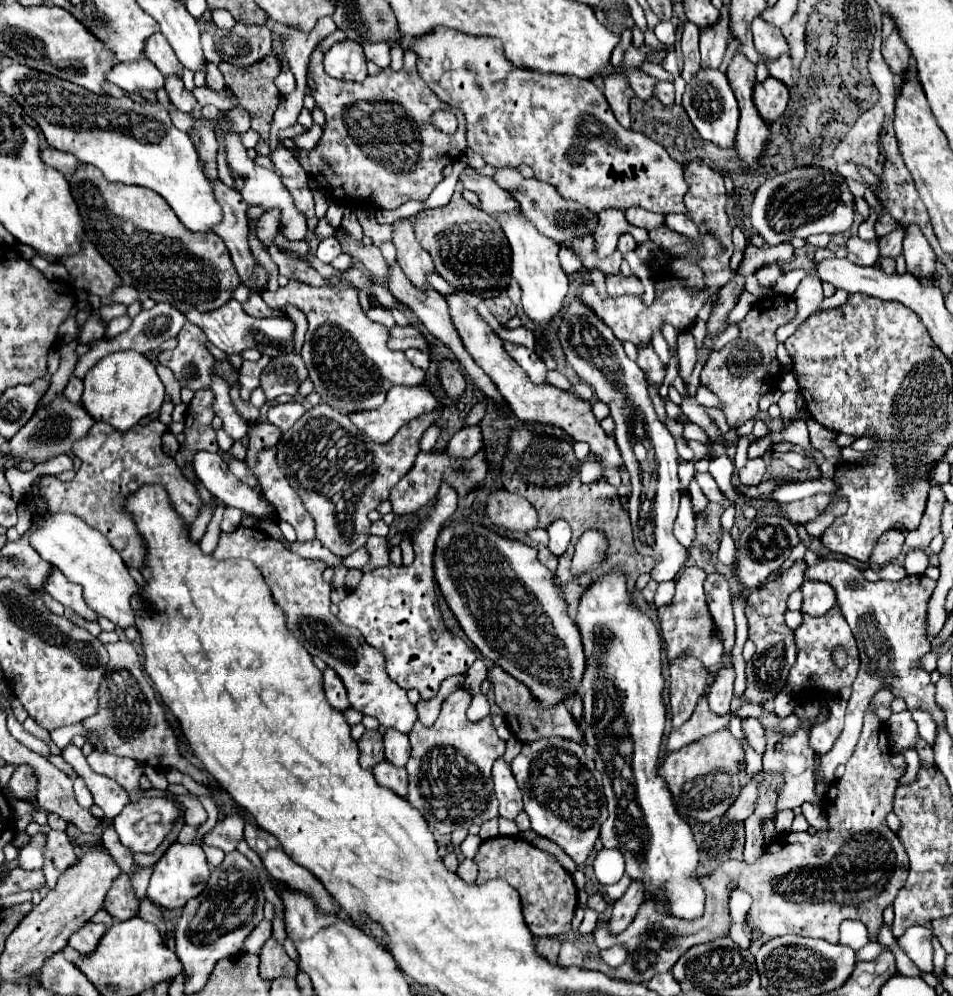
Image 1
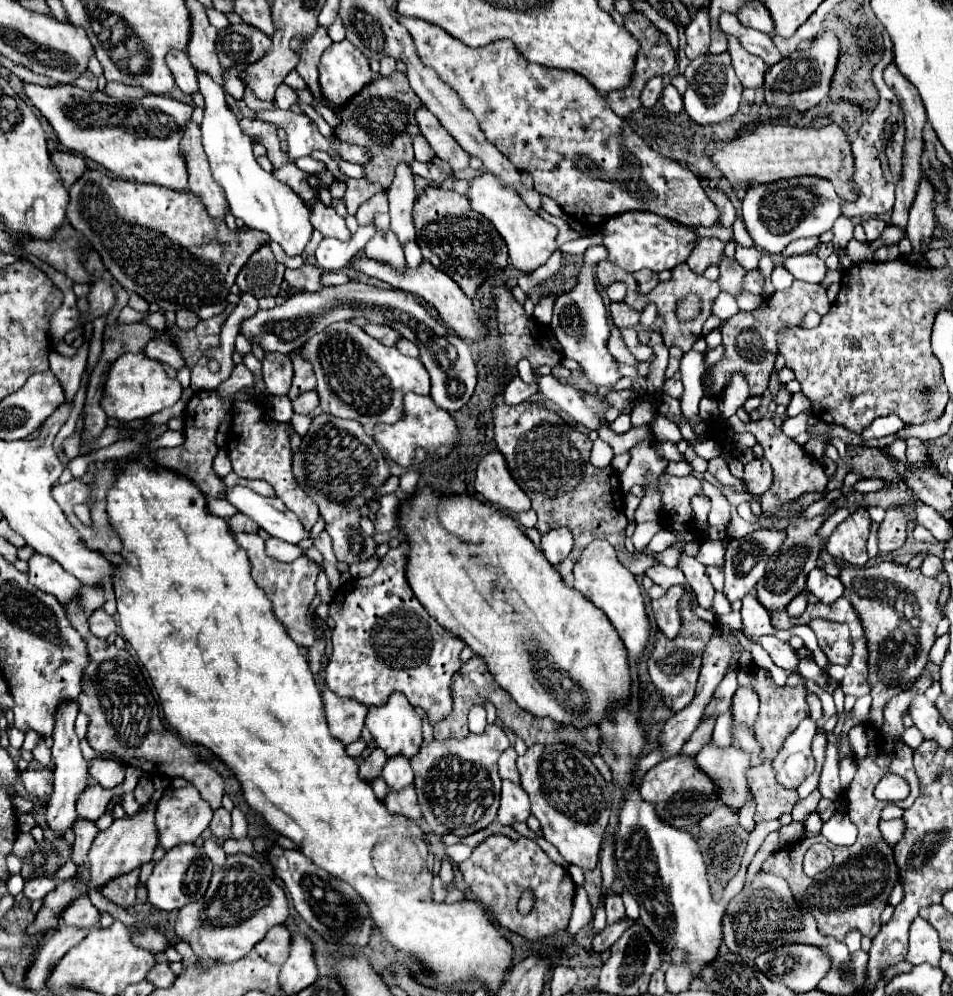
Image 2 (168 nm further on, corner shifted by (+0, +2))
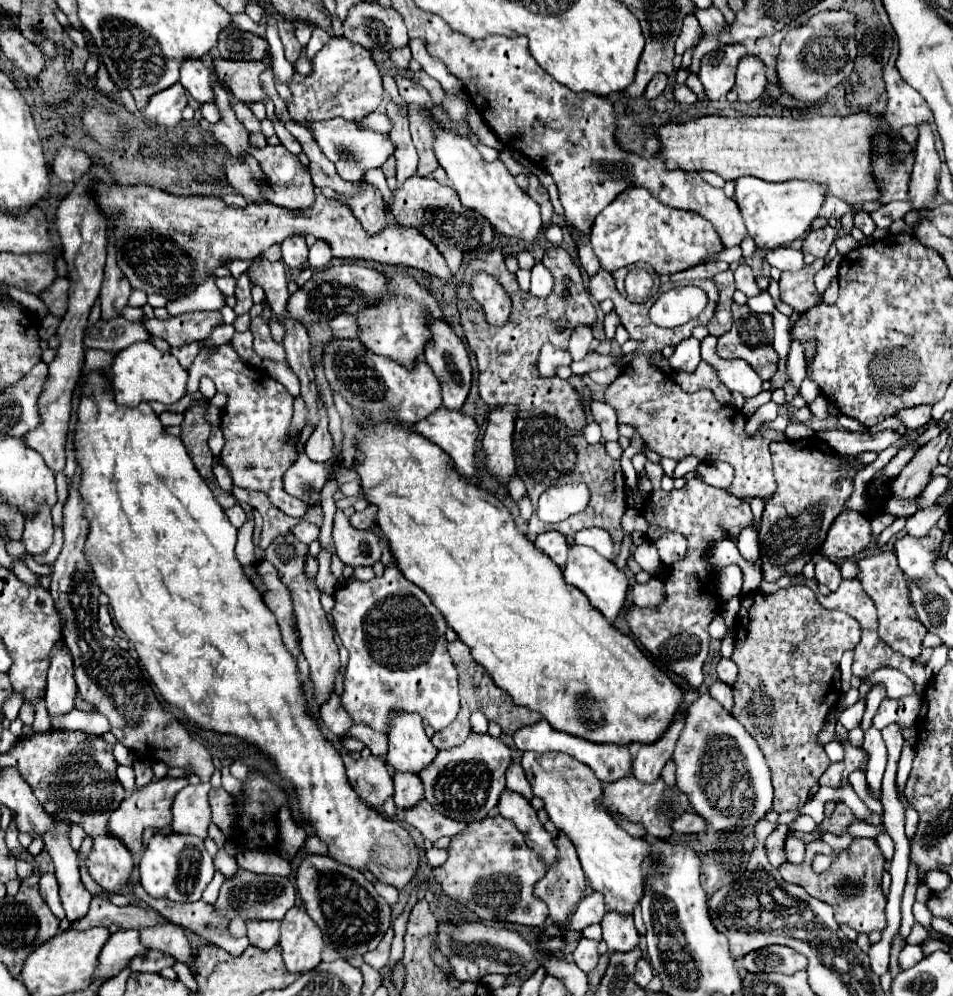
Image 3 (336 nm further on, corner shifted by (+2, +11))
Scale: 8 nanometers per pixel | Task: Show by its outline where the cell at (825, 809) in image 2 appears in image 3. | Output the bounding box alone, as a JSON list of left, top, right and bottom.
[817,802,853,836]

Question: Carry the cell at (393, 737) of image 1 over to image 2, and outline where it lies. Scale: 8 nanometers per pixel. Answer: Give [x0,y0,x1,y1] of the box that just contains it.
[383,759,413,791]

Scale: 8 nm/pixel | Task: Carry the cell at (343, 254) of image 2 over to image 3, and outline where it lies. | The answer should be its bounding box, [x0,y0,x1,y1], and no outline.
[309,240,333,270]

